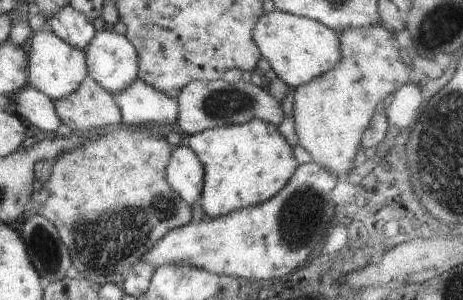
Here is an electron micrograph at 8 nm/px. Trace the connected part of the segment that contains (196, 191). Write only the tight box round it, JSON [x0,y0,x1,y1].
[166,144,204,205]

